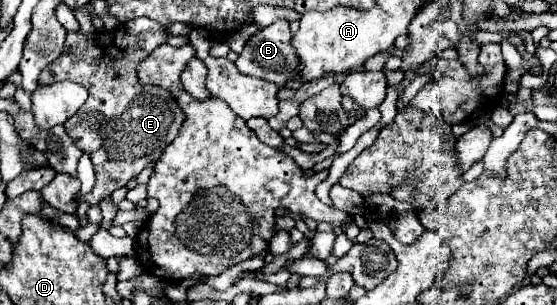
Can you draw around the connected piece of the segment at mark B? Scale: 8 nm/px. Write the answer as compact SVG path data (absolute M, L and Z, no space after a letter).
M275 20L273 24L259 28L245 44L243 52L239 54L239 58L235 60L235 66L239 72L245 72L247 76L257 76L269 82L277 82L279 86L289 86L291 90L297 90L301 86L301 82L293 80L295 78L295 68L297 68L297 56L293 54L291 48L291 30L289 30L289 22L287 20Z

